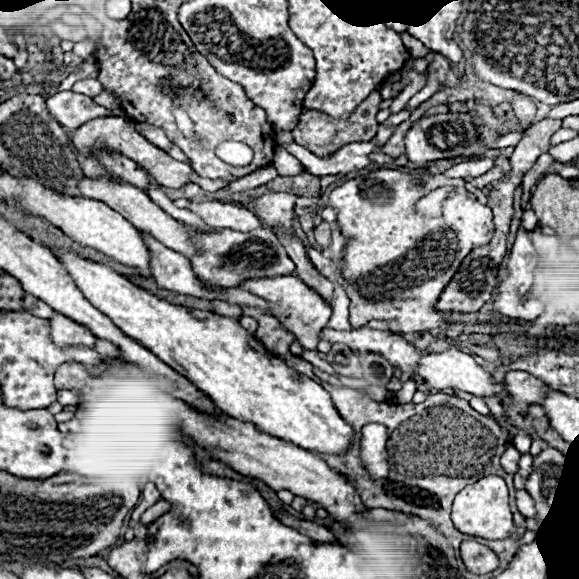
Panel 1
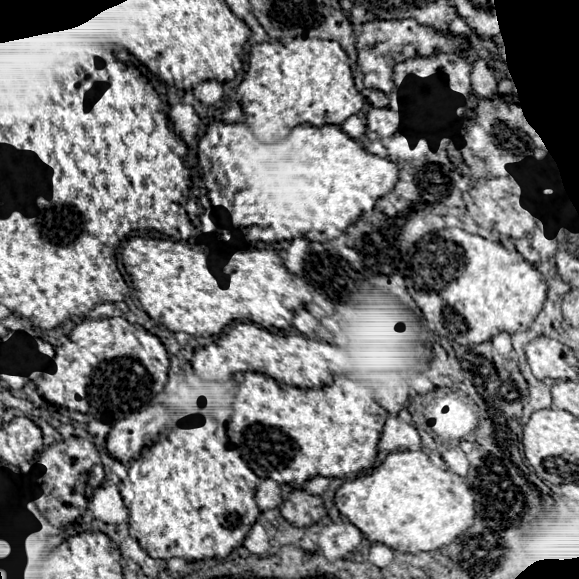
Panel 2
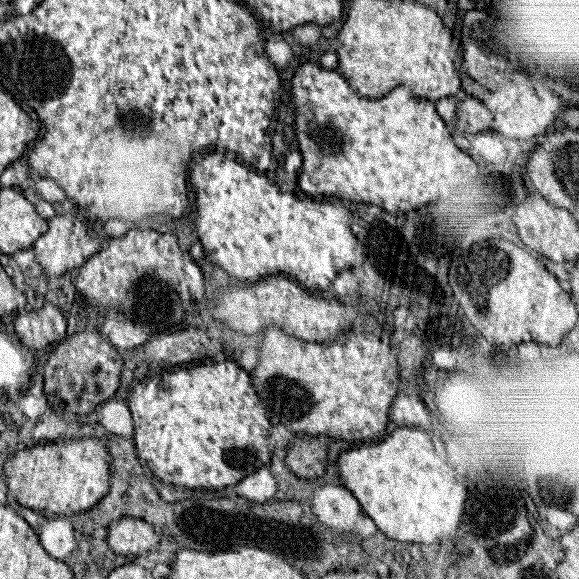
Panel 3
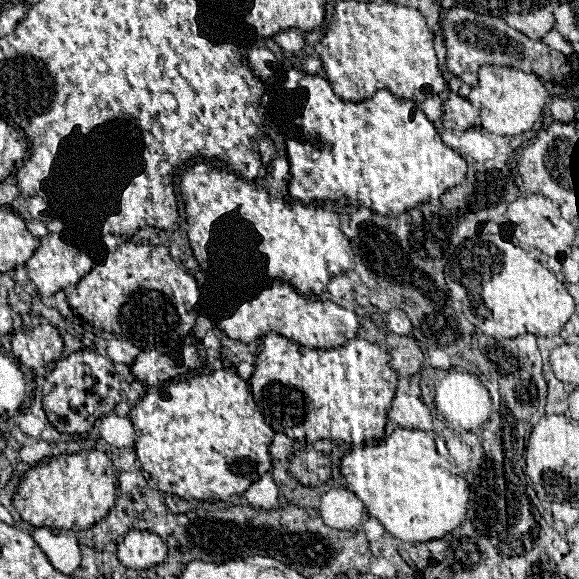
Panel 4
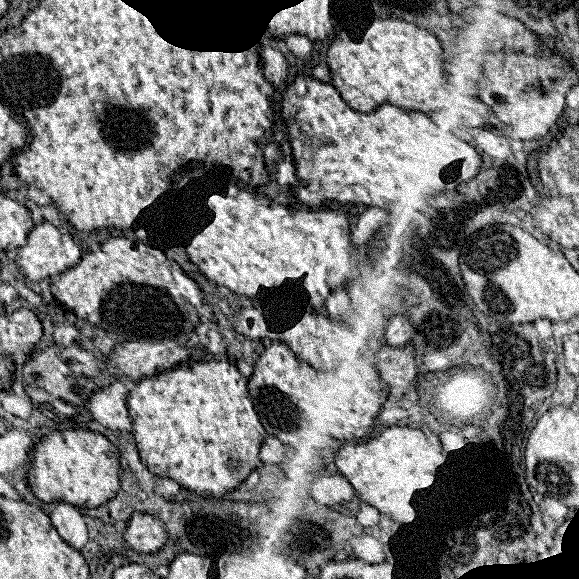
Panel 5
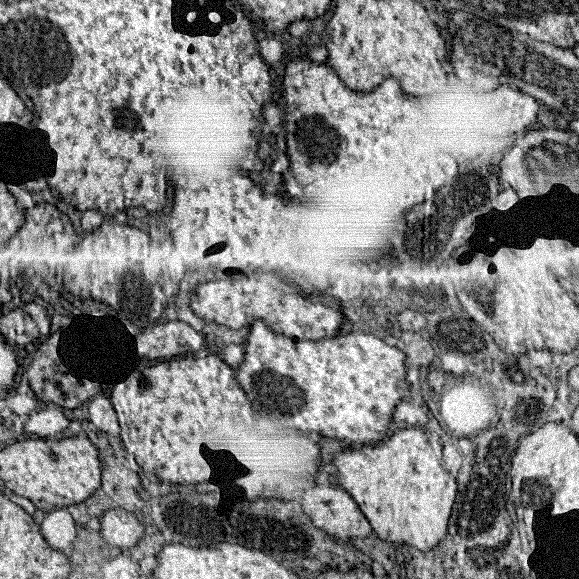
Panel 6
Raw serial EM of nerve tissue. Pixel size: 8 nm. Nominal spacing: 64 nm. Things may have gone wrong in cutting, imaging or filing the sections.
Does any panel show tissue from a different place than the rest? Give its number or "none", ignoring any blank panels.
1

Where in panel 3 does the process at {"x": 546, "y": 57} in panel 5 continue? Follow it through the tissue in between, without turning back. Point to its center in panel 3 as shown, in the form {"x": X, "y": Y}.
{"x": 523, "y": 109}

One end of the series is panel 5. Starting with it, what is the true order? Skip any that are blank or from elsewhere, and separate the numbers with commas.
5, 2, 4, 3, 6

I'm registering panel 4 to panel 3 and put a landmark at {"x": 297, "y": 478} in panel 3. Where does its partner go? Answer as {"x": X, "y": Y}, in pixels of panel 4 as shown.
{"x": 301, "y": 483}

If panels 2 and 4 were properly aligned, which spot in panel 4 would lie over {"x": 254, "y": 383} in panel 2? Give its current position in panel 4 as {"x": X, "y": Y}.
{"x": 276, "y": 344}

